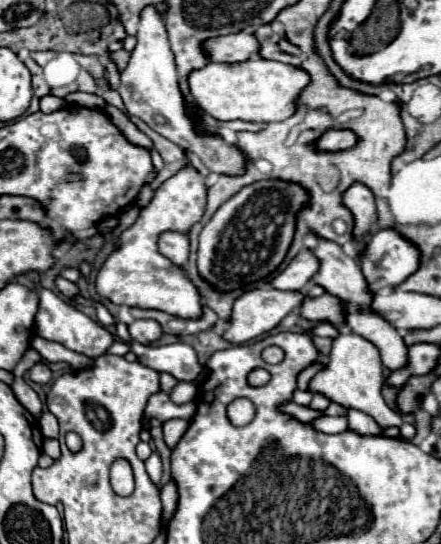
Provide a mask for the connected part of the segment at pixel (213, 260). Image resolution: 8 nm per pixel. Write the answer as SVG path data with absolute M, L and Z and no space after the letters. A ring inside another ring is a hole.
M275 178L245 186L213 214L201 230L197 252L199 276L219 292L243 288L271 276L291 248L297 214L305 204L309 204L309 192L305 192L301 184Z

